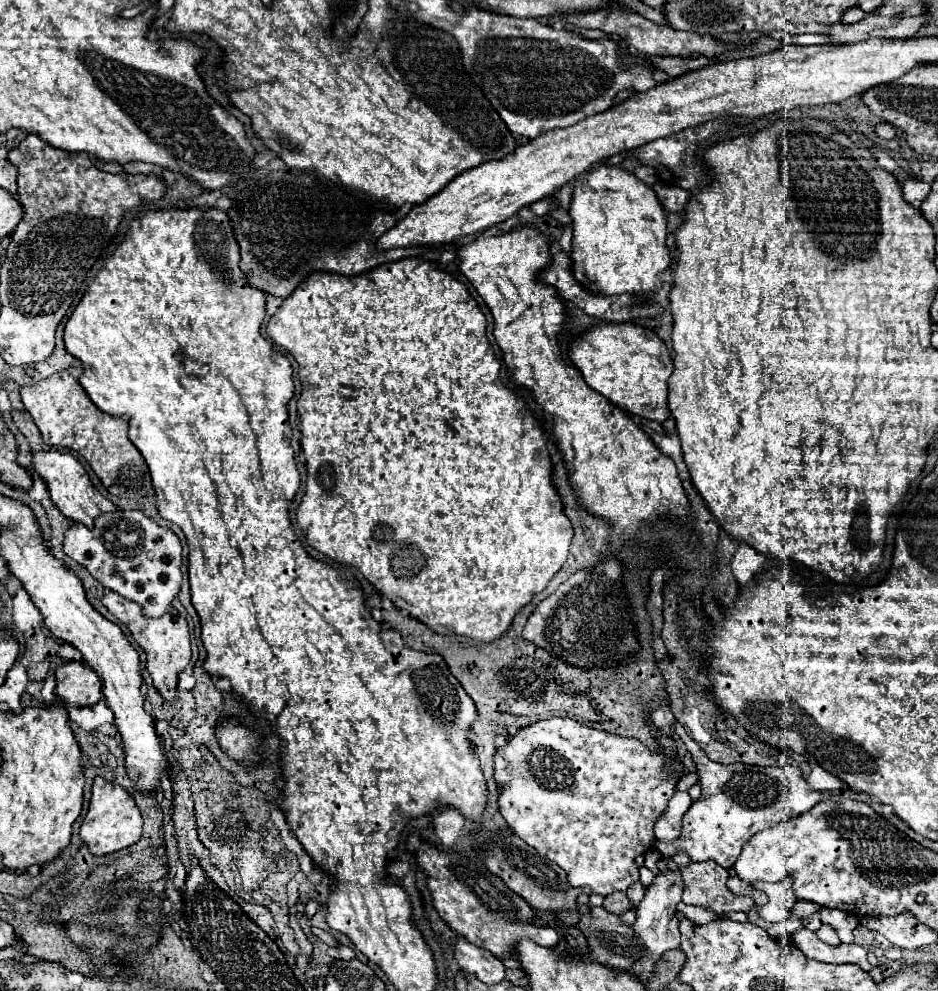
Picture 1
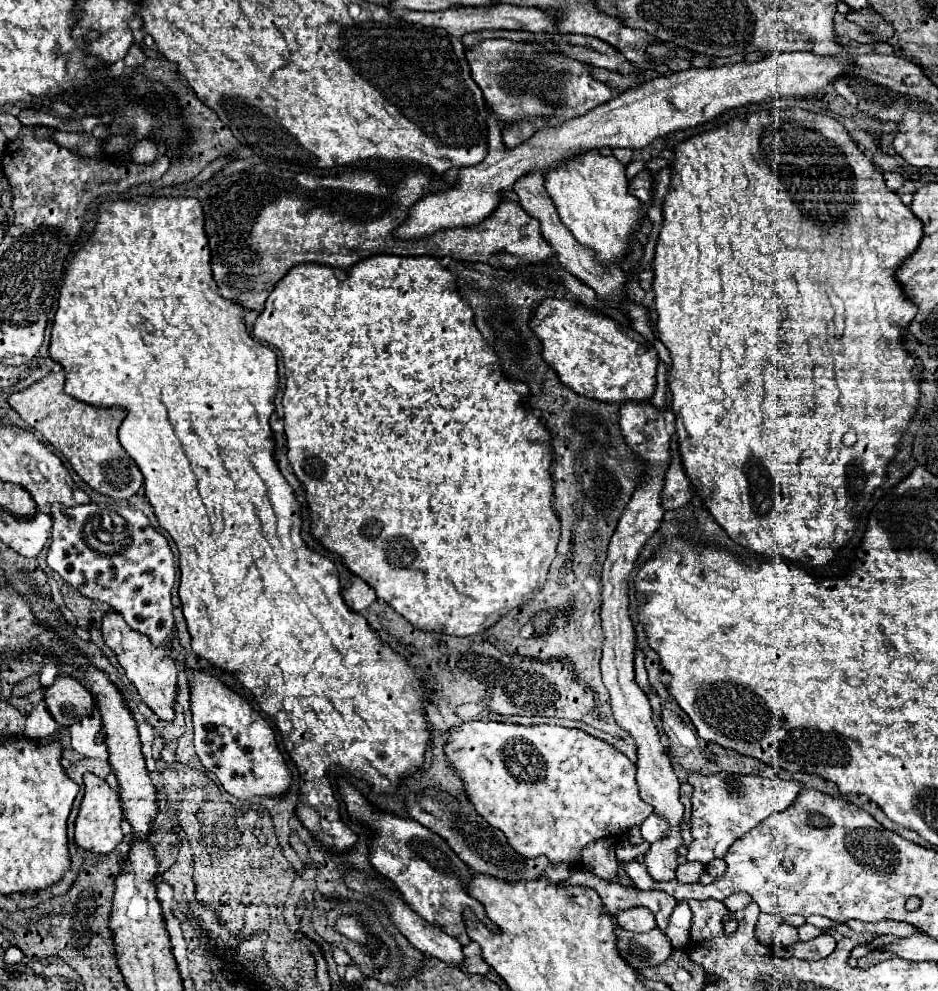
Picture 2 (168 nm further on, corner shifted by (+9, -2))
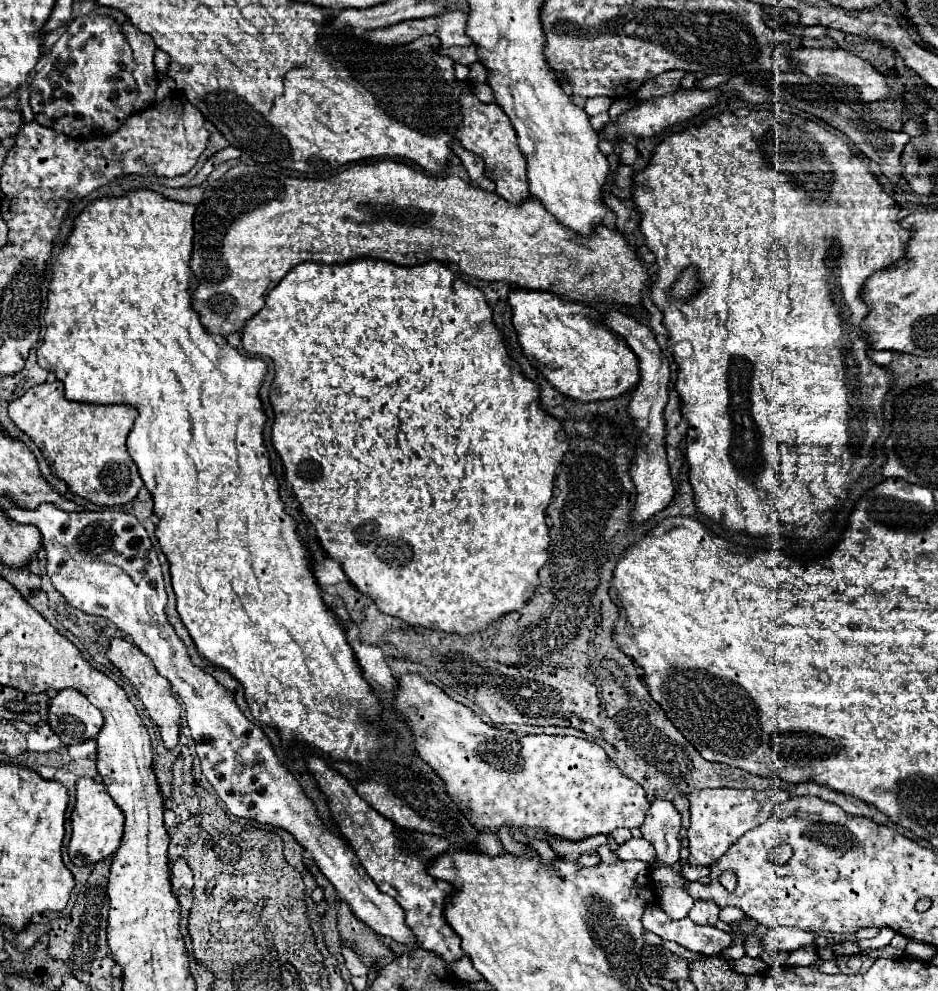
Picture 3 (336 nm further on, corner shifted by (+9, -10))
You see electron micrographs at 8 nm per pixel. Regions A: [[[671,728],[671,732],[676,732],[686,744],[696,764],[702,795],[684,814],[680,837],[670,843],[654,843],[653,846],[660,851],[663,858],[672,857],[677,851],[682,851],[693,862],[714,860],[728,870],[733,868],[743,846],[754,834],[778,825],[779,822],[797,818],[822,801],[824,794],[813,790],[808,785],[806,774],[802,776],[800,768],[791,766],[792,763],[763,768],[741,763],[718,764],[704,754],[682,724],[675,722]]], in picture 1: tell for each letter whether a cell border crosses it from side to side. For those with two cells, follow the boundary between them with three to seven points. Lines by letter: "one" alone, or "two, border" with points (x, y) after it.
A: one

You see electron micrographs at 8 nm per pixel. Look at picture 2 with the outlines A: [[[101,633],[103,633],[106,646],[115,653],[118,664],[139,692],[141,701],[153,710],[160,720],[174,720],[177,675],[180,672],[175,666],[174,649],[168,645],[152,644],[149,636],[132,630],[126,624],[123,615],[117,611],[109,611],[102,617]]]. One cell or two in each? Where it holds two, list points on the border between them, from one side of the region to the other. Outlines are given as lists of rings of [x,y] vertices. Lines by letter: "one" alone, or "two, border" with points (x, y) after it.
A: one

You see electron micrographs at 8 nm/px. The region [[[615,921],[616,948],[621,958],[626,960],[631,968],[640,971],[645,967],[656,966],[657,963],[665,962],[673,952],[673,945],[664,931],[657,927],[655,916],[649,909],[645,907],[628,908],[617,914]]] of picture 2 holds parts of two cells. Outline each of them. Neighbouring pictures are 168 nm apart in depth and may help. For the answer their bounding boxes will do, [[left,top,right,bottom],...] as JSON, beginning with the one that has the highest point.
[[615,907,657,933],[614,927,674,971]]

